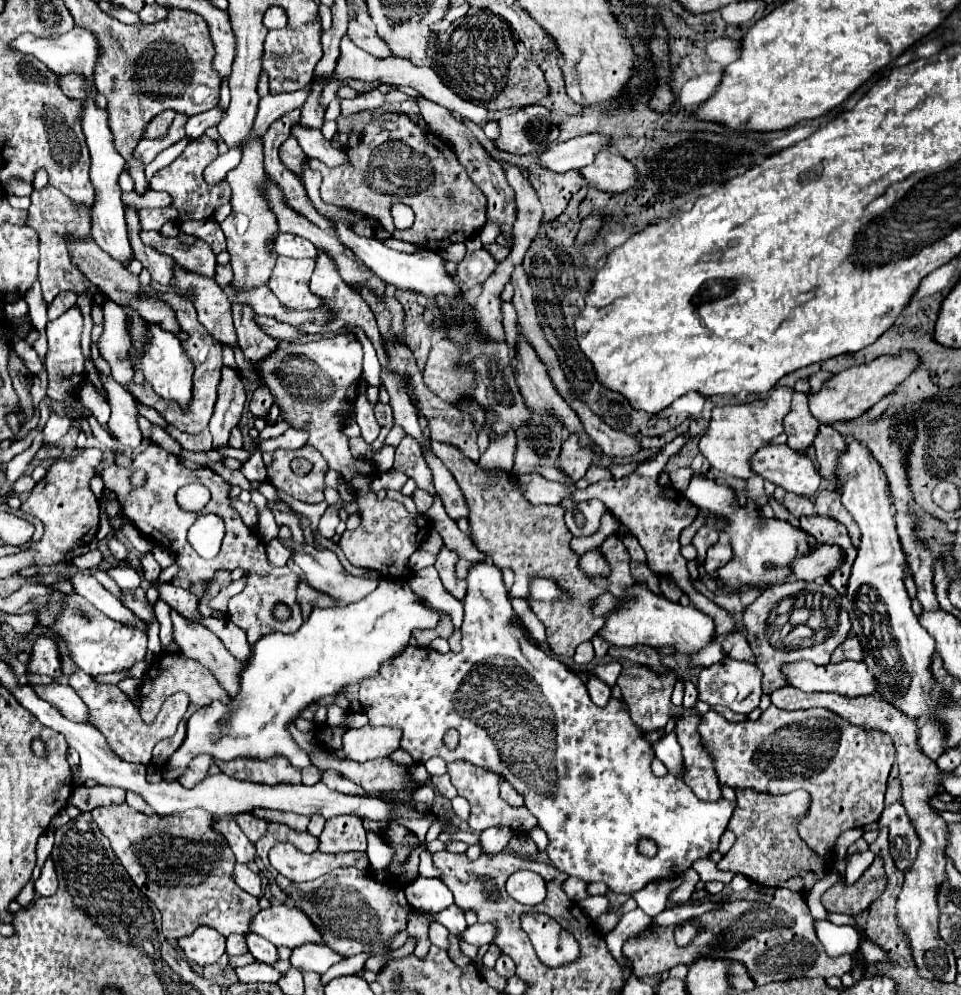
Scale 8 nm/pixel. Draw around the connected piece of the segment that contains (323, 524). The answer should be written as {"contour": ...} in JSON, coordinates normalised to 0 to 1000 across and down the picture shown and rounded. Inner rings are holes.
{"contour":[[[350,506],[350,508],[341,510],[341,512],[339,512],[339,516],[337,516],[337,518],[335,518],[335,522],[333,522],[333,528],[331,528],[331,538],[333,538],[335,542],[339,542],[339,544],[343,544],[343,542],[348,540],[348,534],[350,534],[350,526],[354,524],[350,514],[352,514],[354,510],[356,510],[354,506]]]}

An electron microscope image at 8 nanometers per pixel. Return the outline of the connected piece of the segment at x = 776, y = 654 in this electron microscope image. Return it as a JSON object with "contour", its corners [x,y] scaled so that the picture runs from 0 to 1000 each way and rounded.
{"contour":[[[803,590],[803,592],[797,592],[793,594],[793,598],[774,612],[774,638],[787,658],[787,666],[789,670],[793,672],[795,680],[793,680],[793,694],[795,698],[801,698],[805,696],[807,692],[812,690],[818,690],[820,688],[820,682],[816,678],[816,668],[820,666],[826,666],[826,664],[835,664],[835,662],[841,662],[849,668],[860,668],[864,664],[864,658],[866,654],[874,648],[874,646],[864,646],[864,644],[857,644],[857,646],[845,646],[843,650],[820,650],[814,640],[812,640],[812,632],[814,628],[818,626],[820,620],[816,618],[810,618],[810,606],[812,606],[812,590]]]}

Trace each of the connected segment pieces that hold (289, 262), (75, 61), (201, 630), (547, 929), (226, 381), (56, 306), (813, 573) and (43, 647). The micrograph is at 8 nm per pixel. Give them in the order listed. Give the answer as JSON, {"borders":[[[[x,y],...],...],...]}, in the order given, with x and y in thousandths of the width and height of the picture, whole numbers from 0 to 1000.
{"borders":[[[[289,258],[279,288],[293,303],[293,307],[302,311],[316,313],[316,311],[333,309],[337,301],[325,296],[325,292],[320,290],[327,268],[329,268],[327,260]]],[[[77,27],[73,33],[58,37],[58,39],[40,39],[35,35],[21,35],[19,39],[15,39],[12,47],[27,53],[27,55],[37,55],[44,63],[48,63],[54,71],[58,71],[62,75],[81,73],[81,75],[89,75],[89,77],[98,75],[100,63],[102,63],[104,53],[106,53],[104,39],[87,27]]],[[[183,612],[177,614],[177,620],[181,628],[181,644],[187,648],[189,656],[216,670],[237,698],[243,698],[243,694],[248,694],[250,664],[216,630],[187,618]]],[[[552,916],[543,920],[543,932],[554,946],[560,964],[568,972],[593,970],[604,962],[604,950],[599,944],[591,936],[585,936],[574,922]]],[[[233,369],[231,383],[227,389],[227,403],[219,421],[223,447],[237,447],[239,433],[250,425],[254,407],[256,407],[256,391],[250,375],[241,369]]],[[[69,292],[69,294],[60,296],[60,298],[52,305],[52,309],[50,309],[50,321],[58,321],[58,319],[65,317],[67,313],[71,313],[75,307],[79,307],[79,301],[81,301],[81,296],[77,296],[75,292]]],[[[855,548],[851,550],[851,554],[847,554],[847,558],[841,558],[839,562],[830,562],[830,566],[826,566],[826,576],[828,582],[837,582],[837,584],[862,584],[862,580],[874,572],[874,568],[878,566],[878,554],[872,548]]],[[[42,636],[33,648],[33,656],[29,662],[31,678],[50,678],[56,684],[65,680],[65,662],[56,640]]]]}

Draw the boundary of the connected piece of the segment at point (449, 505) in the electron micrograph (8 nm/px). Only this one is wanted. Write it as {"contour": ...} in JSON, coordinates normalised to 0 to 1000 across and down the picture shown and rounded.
{"contour":[[[441,449],[439,451],[439,457],[441,457],[441,463],[445,465],[447,473],[450,473],[450,479],[452,479],[452,491],[454,491],[454,497],[460,502],[462,506],[462,512],[464,516],[470,520],[470,522],[477,522],[477,520],[487,520],[487,514],[485,514],[485,506],[481,502],[481,493],[472,481],[472,477],[468,477],[468,473],[460,467],[460,463],[452,457],[450,449]]]}

